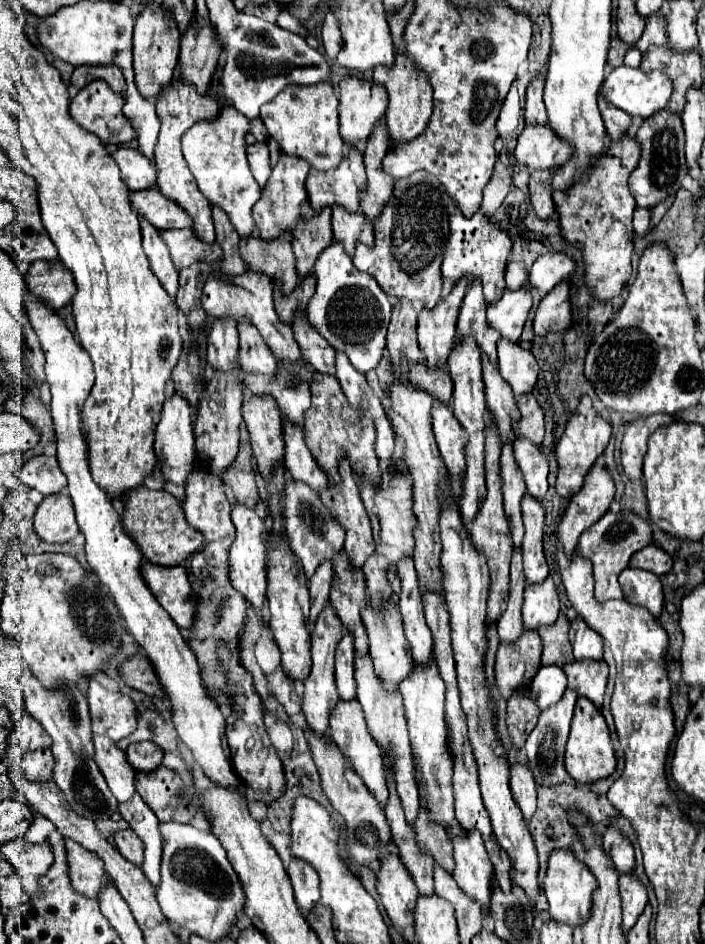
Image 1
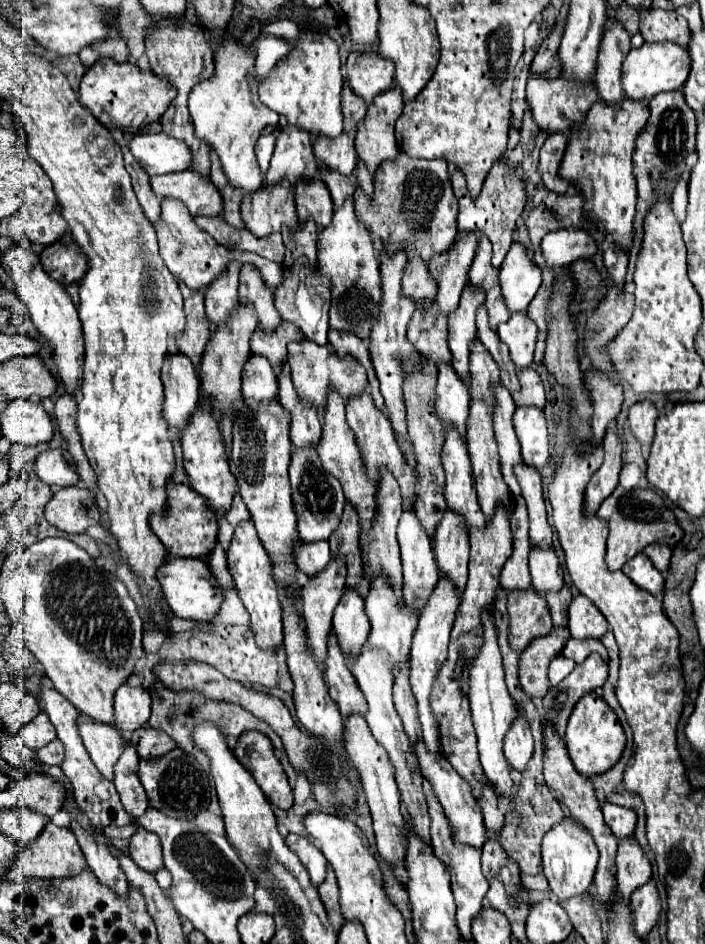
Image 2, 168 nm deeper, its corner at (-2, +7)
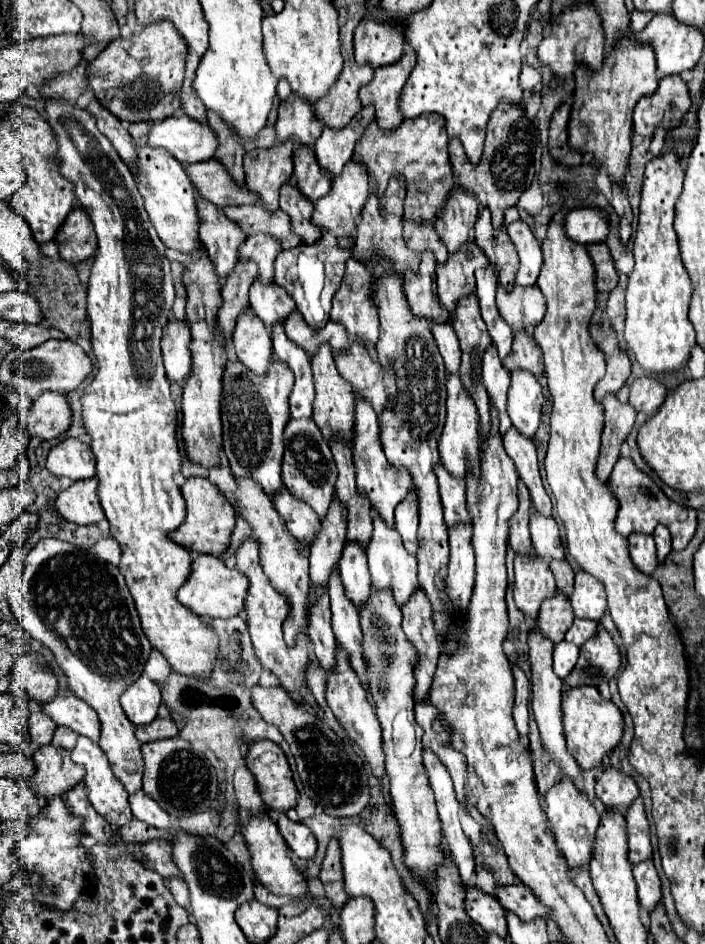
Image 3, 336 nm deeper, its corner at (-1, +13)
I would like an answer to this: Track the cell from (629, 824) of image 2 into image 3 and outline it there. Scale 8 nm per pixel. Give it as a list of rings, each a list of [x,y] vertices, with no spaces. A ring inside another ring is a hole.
[[[599,768],[595,778],[595,794],[607,808],[617,808],[627,812],[629,804],[639,796],[639,788],[629,774],[623,774],[617,768]]]

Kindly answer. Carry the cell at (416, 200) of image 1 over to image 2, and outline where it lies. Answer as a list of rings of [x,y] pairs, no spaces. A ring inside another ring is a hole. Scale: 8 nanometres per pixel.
[[[398,154],[396,160],[384,162],[376,170],[372,198],[366,198],[362,192],[354,194],[354,210],[360,222],[370,230],[372,240],[380,242],[378,246],[382,246],[390,258],[396,256],[396,252],[404,252],[408,260],[422,258],[424,262],[428,262],[434,256],[448,252],[450,246],[456,242],[458,206],[456,206],[456,198],[450,186],[448,164],[444,160],[418,160],[418,158],[408,158],[404,154]]]

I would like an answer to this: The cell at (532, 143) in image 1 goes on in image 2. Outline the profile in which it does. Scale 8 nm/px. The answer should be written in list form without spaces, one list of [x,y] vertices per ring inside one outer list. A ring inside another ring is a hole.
[[[528,78],[528,86],[526,86],[526,102],[532,110],[532,118],[536,122],[536,126],[546,132],[546,134],[554,134],[554,132],[564,132],[570,134],[574,124],[582,124],[584,116],[588,112],[588,108],[598,100],[598,92],[594,86],[582,86],[582,84],[572,84],[566,82],[564,78]]]

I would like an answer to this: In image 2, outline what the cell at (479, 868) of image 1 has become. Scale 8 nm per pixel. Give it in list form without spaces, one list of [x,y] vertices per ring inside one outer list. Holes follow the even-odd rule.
[[[420,744],[420,766],[424,770],[424,778],[428,778],[432,782],[432,788],[436,790],[436,796],[444,808],[444,814],[452,826],[454,832],[454,842],[458,844],[468,844],[474,848],[482,848],[486,842],[486,828],[482,822],[482,814],[480,808],[476,804],[476,798],[472,796],[472,790],[468,786],[468,782],[456,774],[456,770],[452,770],[452,766],[448,766],[448,760],[444,756],[434,756],[426,750],[424,744]]]

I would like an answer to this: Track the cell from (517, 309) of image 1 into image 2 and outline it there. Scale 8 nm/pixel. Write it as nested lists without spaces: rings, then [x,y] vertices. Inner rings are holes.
[[[512,244],[500,266],[500,288],[510,312],[524,312],[540,288],[540,268],[526,258],[526,248]]]

